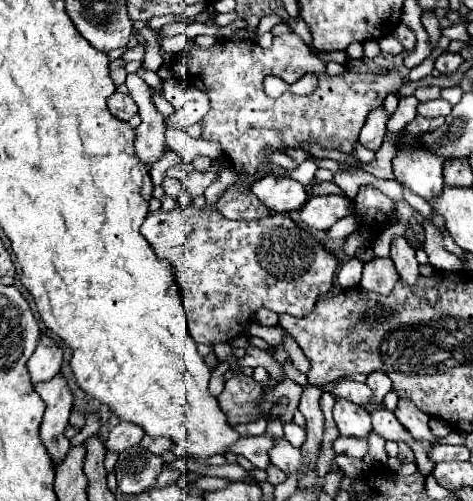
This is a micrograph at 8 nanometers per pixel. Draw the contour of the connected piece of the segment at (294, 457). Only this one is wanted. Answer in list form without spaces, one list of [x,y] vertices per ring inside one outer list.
[[[275,439],[273,447],[269,449],[269,459],[275,467],[279,467],[283,473],[295,473],[301,467],[301,451],[293,447],[287,439]]]

